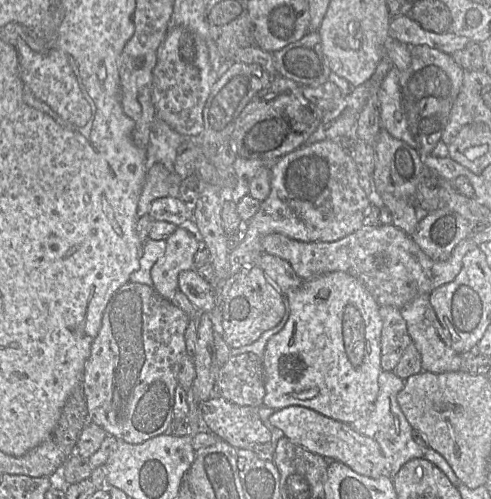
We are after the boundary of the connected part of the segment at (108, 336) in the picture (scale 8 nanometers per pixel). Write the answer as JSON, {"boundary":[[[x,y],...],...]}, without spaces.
{"boundary":[[[129,281],[115,291],[103,312],[81,382],[91,423],[129,444],[140,444],[169,432],[174,419],[177,376],[182,359],[187,355],[185,331],[189,322],[190,317],[182,309],[150,286]]]}

